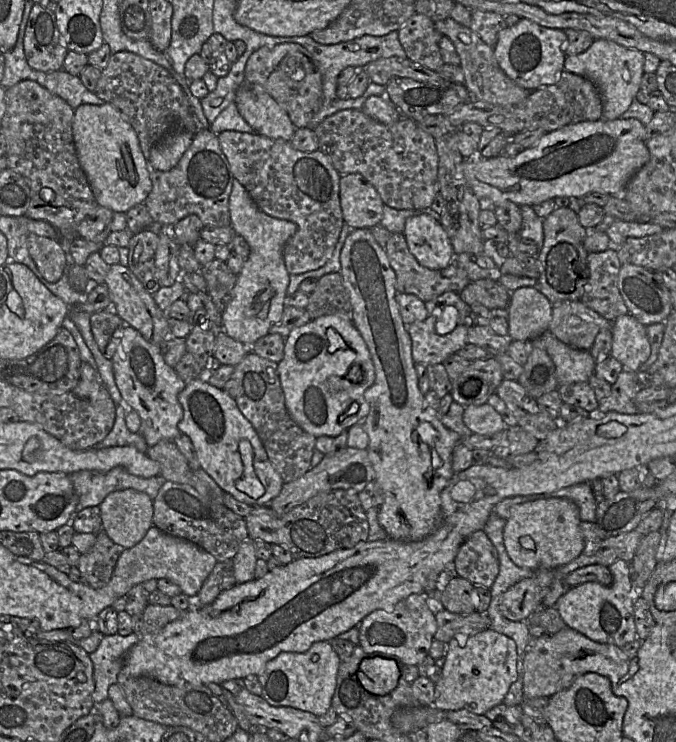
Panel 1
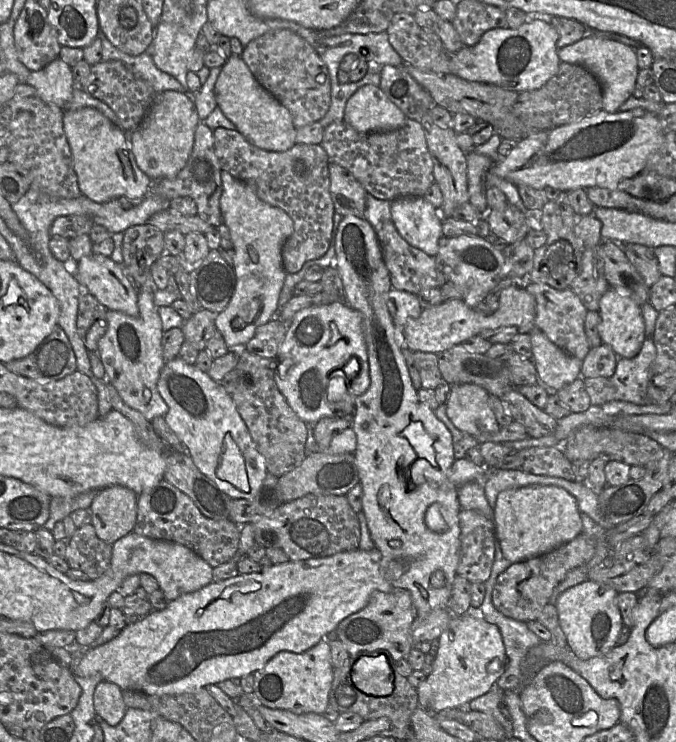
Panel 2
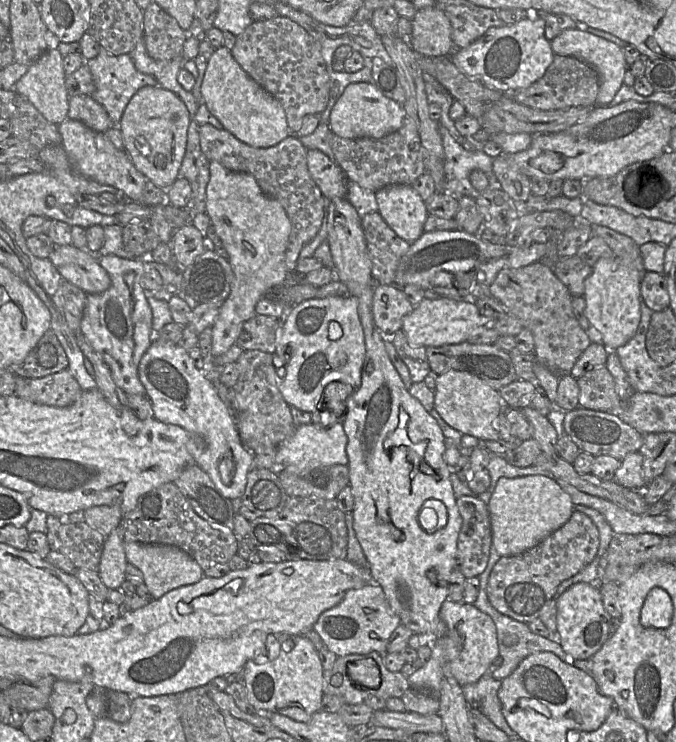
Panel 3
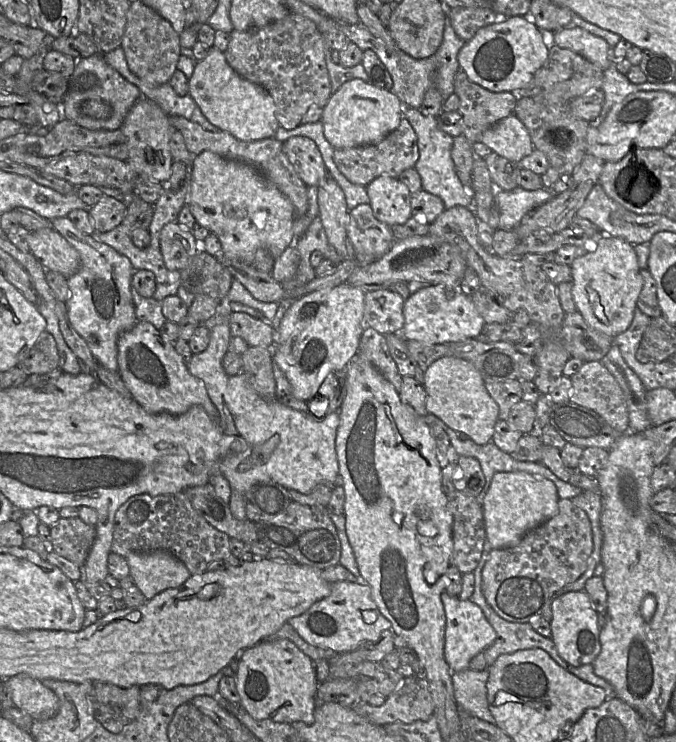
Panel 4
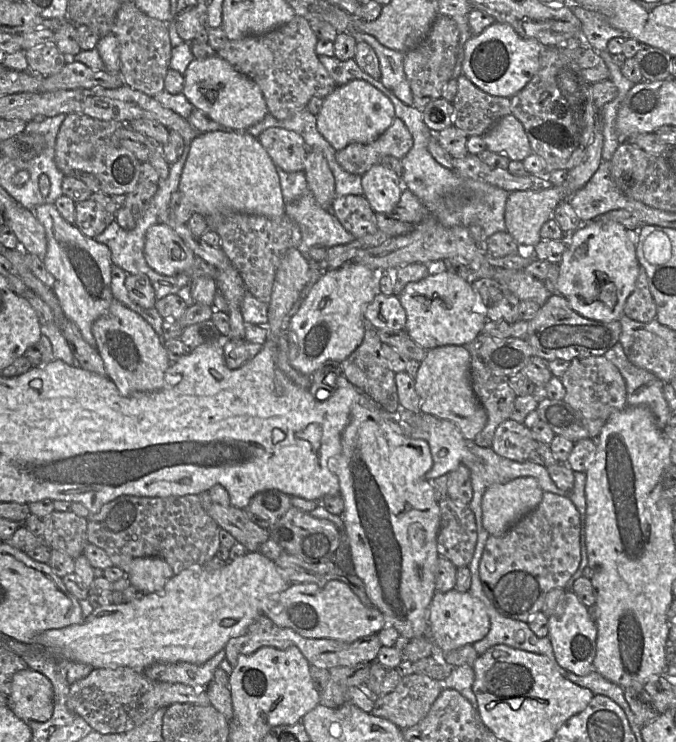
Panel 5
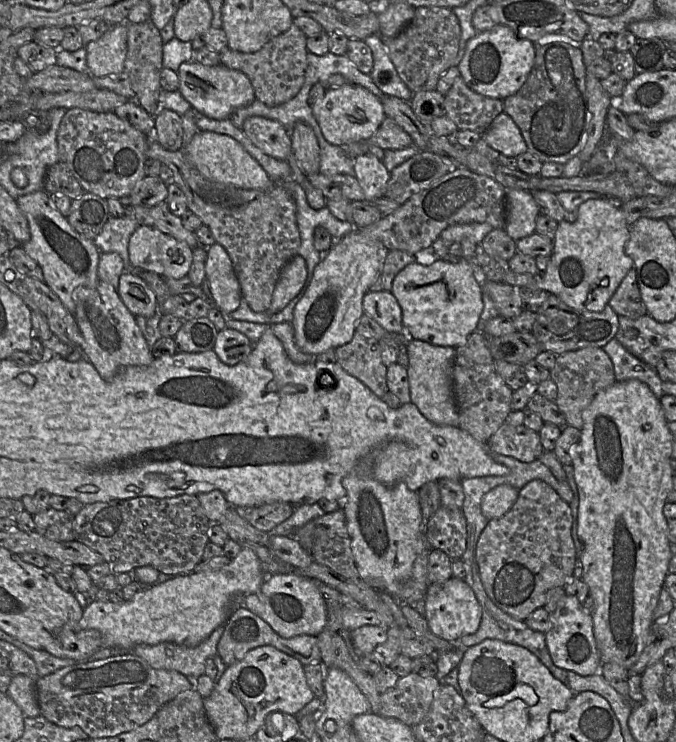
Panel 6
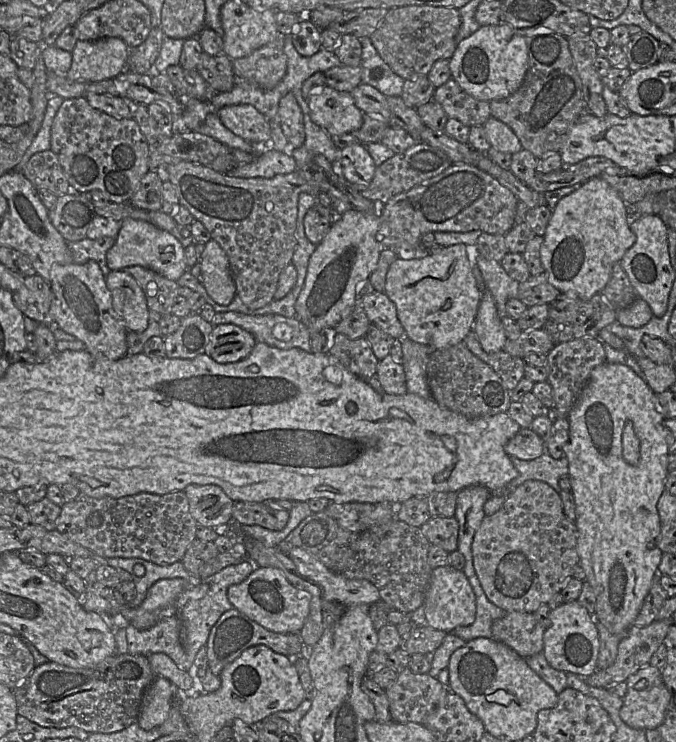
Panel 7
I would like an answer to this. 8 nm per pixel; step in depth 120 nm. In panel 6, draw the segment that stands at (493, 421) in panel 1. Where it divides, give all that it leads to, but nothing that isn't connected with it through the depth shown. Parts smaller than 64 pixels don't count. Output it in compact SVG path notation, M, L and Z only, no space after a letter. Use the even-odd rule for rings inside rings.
M409 339L406 350L409 360L407 374L411 402L430 422L441 426L459 427L459 412L452 389L452 367L456 348Z

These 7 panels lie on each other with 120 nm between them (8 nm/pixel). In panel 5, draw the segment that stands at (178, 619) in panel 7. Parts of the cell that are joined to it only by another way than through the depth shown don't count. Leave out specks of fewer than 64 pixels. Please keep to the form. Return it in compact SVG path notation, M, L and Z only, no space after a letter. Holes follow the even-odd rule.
M224 649L204 664L189 662L154 663L143 670L144 675L153 681L182 683L193 687L206 687L214 679L214 672L225 659Z

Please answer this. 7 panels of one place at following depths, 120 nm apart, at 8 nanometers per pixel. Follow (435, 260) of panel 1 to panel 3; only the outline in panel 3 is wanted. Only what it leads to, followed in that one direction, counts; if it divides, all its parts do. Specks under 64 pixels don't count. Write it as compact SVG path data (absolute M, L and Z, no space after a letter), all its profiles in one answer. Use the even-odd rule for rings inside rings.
M389 185L375 192L378 213L388 226L409 243L418 240L424 233L423 226L428 217L425 201L410 185Z

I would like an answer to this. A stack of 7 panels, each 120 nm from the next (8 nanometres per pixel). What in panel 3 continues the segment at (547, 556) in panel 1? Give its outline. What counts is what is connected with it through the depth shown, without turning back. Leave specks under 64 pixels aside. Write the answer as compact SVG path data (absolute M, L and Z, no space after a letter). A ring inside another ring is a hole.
M541 475L500 478L487 507L492 546L501 557L518 555L534 547L563 526L575 509L570 495L554 480Z

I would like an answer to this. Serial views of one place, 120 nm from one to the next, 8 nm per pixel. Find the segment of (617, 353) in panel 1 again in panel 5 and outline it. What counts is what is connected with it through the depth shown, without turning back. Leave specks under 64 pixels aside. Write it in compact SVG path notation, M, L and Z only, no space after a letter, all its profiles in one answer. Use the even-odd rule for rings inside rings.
M589 221L571 232L559 265L558 294L565 297L575 312L590 320L620 320L640 271L635 244L622 224L614 221Z

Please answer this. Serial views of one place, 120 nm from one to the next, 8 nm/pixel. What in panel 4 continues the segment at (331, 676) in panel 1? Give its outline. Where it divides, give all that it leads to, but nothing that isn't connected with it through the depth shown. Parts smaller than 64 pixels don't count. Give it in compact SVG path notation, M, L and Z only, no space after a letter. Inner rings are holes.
M288 639L263 640L243 650L235 674L240 706L254 719L278 723L314 723L319 682L312 659Z

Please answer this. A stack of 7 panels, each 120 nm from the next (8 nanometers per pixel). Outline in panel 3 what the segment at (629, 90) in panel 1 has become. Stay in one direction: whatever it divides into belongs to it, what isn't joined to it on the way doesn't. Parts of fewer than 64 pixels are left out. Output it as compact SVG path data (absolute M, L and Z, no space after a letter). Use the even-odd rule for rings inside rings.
M578 28L565 30L550 42L554 54L576 57L595 68L599 76L597 105L609 105L624 84L625 72L630 68L625 61L623 49L602 37L593 35L588 31L579 30Z

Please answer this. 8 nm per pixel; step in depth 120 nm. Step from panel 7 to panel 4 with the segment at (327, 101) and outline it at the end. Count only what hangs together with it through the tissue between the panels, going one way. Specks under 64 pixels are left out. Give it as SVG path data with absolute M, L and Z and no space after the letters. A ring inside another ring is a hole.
M356 78L332 93L320 121L325 138L337 149L378 144L399 126L402 118L401 101L395 94Z

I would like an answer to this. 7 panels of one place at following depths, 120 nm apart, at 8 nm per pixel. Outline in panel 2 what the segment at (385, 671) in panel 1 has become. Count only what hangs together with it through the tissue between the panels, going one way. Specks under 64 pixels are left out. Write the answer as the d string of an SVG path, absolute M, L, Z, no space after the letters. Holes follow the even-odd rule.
M385 652L358 656L352 678L362 692L375 697L389 696L395 688L394 672Z

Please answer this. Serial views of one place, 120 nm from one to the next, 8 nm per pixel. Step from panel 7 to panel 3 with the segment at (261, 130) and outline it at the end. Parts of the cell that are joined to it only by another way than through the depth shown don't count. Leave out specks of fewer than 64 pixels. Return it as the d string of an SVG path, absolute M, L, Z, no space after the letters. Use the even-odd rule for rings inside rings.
M308 149L307 166L309 173L329 200L346 198L347 178L341 167L317 149Z

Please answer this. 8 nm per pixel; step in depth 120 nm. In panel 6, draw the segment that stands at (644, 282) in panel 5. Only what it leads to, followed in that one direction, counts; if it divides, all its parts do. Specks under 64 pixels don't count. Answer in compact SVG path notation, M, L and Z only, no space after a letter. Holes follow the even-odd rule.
M634 268L624 277L609 300L608 305L619 316L624 316L629 319L638 319L648 315L646 305L641 298Z

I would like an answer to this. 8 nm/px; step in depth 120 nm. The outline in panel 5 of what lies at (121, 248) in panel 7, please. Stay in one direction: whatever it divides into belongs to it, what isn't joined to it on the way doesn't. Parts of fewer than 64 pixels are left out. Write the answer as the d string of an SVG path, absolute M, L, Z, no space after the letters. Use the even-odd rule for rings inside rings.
M155 224L146 231L144 255L152 269L166 276L186 272L196 256L167 224Z

